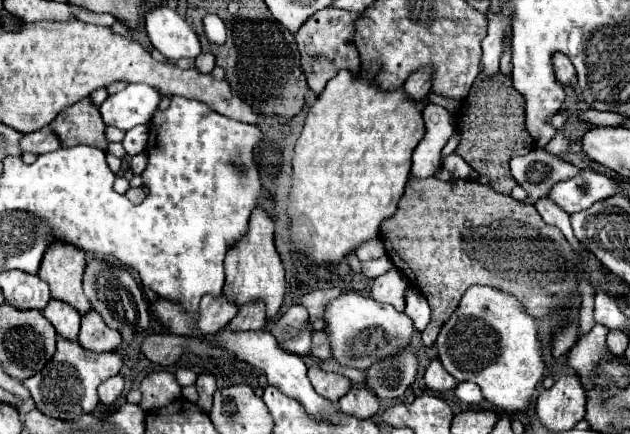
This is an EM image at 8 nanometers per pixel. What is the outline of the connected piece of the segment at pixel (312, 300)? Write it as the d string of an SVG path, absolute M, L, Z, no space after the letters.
M332 287L332 289L318 289L318 291L312 291L302 297L302 305L308 309L310 321L314 323L316 331L324 331L324 327L326 327L326 321L324 321L326 303L330 303L332 299L336 299L342 293L344 293L344 289Z

